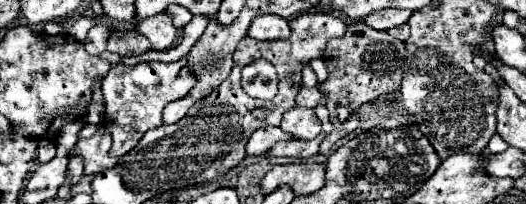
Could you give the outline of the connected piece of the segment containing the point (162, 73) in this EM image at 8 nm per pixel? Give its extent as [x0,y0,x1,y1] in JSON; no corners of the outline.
[102,59,196,157]

